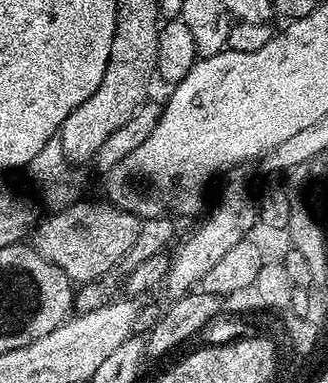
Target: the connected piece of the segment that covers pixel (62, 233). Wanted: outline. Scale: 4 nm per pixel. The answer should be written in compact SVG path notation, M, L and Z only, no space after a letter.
M82 199L71 207L50 212L45 215L49 217L36 222L31 233L31 248L73 283L99 281L109 275L105 273L112 274L123 255L127 255L131 243L135 243L140 225L136 213L118 209L105 199L89 200Z

